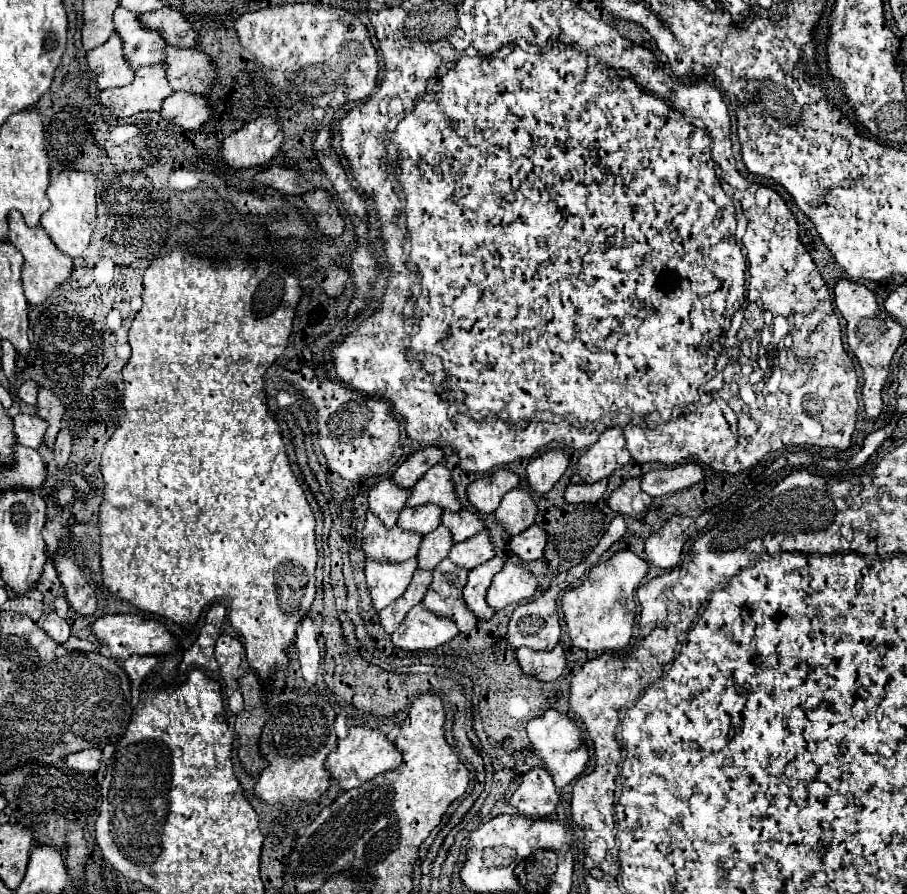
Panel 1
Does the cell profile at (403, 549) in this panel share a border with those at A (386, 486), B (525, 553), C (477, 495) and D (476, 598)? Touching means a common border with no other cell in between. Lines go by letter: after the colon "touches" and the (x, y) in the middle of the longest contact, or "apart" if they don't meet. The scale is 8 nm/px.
A: touches (380, 522)
B: apart
C: apart
D: apart

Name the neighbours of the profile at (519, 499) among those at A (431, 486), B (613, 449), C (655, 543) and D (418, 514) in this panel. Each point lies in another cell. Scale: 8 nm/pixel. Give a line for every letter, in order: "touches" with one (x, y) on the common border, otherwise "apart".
A: apart
B: apart
C: apart
D: apart

